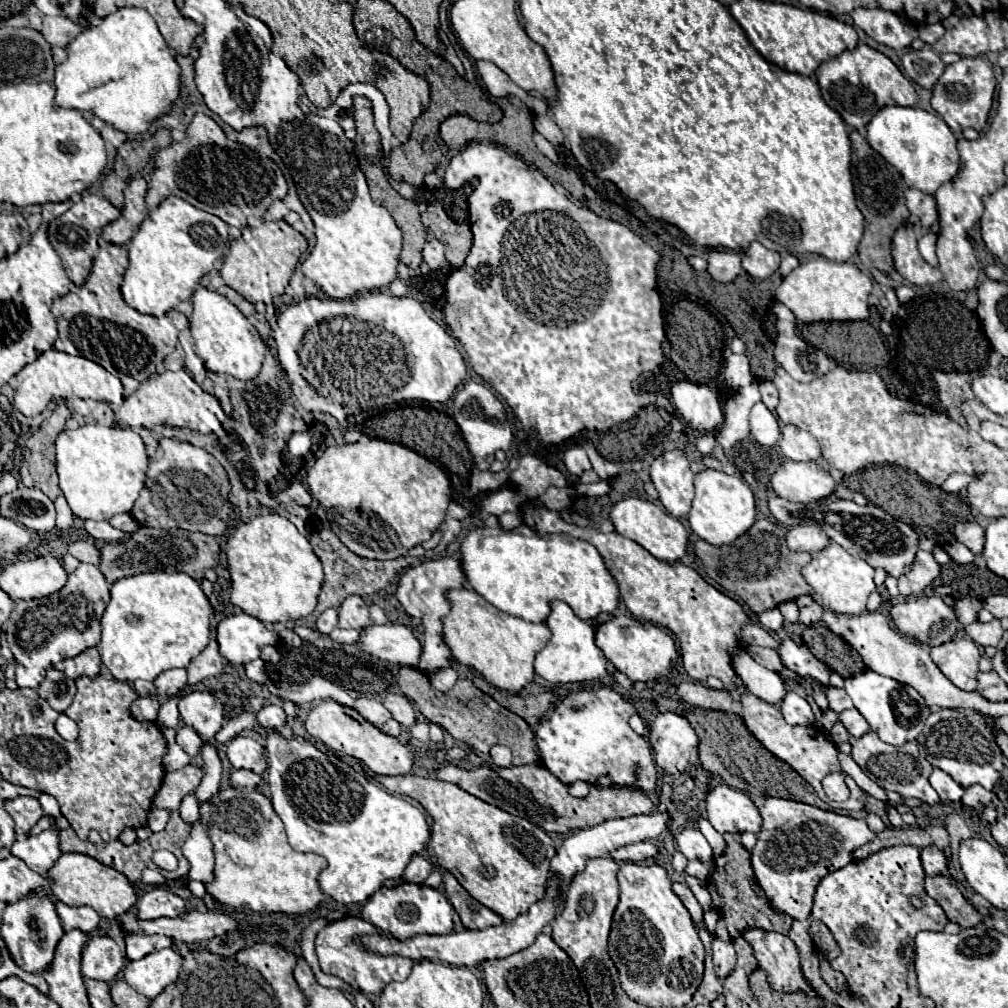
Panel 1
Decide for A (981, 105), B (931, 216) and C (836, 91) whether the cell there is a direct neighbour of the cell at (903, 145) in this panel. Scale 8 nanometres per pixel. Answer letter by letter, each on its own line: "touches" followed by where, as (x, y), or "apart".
A: touches (945, 123)
B: touches (920, 189)
C: touches (888, 105)

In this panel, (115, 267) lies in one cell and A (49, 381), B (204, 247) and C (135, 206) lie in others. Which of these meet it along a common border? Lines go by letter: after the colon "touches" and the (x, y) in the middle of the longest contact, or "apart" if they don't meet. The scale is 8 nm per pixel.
A: touches (83, 357)
B: touches (124, 299)
C: touches (112, 243)

